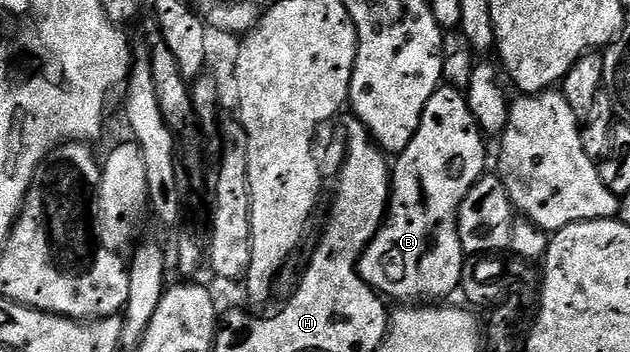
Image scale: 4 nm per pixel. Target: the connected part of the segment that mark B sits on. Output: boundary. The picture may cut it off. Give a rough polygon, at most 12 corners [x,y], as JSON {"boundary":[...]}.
{"boundary":[[441,84],[391,166],[360,277],[400,303],[459,290],[456,217],[485,176],[467,96]]}

